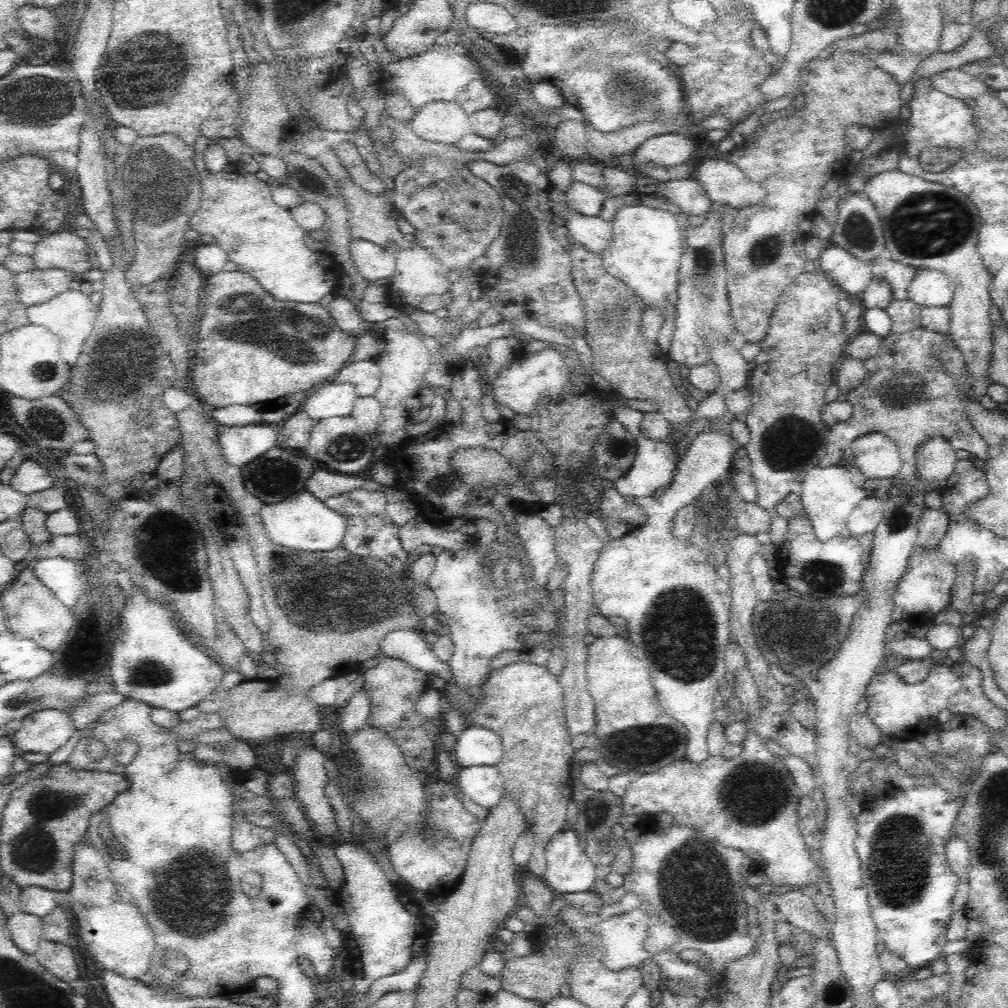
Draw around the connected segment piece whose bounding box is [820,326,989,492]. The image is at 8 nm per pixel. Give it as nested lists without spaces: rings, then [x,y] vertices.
[[[920,326],[900,334],[890,332],[883,337],[878,354],[863,361],[867,370],[864,380],[854,390],[845,392],[847,401],[853,406],[852,416],[829,426],[826,454],[820,466],[838,464],[855,438],[874,432],[885,434],[896,443],[902,464],[894,483],[910,492],[920,486],[915,453],[928,437],[940,435],[955,450],[967,450],[972,459],[987,461],[988,445],[971,426],[968,416],[970,399],[940,361],[942,348],[953,342],[949,336],[949,332],[942,334]]]

